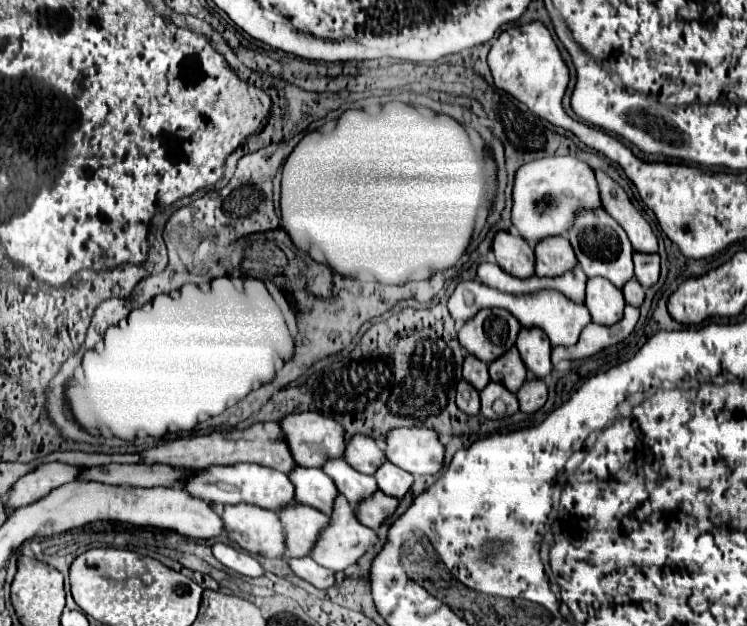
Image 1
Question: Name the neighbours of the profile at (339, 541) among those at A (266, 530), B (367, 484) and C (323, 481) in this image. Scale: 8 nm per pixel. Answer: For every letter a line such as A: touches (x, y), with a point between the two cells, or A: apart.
A: apart
B: touches (347, 499)
C: touches (334, 504)

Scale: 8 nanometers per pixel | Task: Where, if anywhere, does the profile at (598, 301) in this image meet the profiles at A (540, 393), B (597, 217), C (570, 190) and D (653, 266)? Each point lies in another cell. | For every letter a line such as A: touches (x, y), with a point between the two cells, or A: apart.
A: apart
B: touches (608, 280)
C: apart
D: apart

